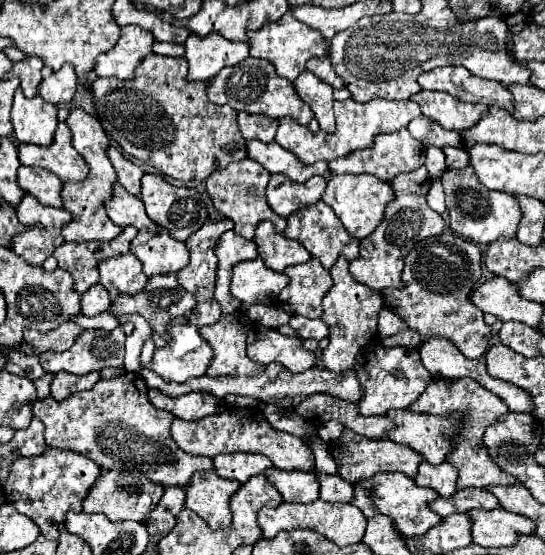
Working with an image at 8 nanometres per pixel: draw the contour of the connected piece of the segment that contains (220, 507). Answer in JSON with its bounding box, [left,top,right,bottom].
[185,471,241,531]

